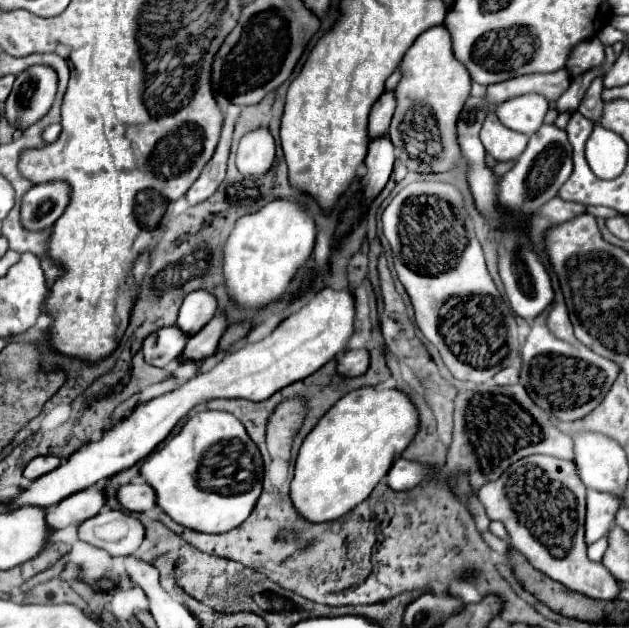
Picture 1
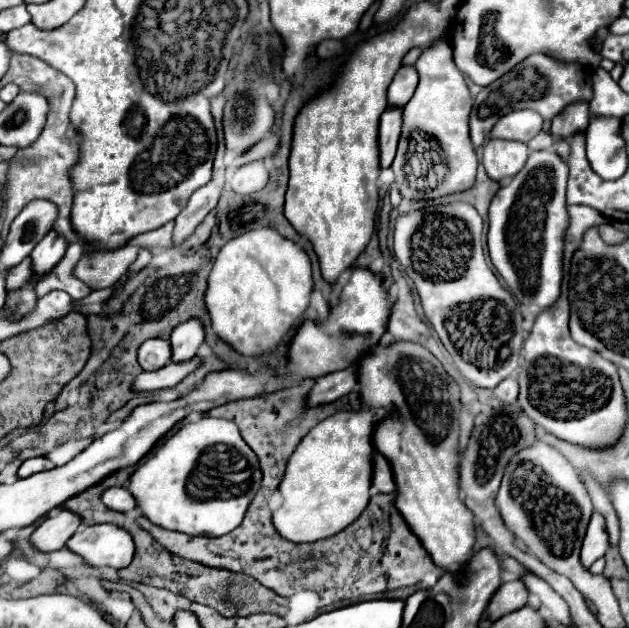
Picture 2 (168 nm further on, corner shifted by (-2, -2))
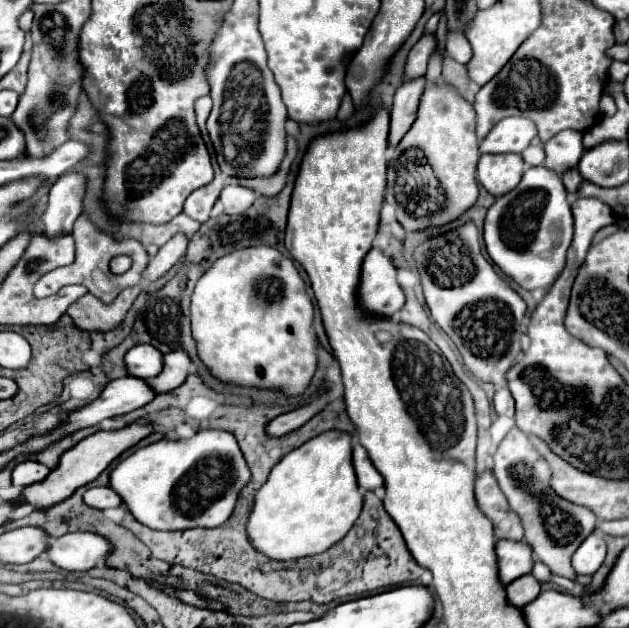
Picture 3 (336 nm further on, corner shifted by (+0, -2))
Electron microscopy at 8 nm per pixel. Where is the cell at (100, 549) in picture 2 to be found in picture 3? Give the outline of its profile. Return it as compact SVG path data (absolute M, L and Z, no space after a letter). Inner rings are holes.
M70 533L48 541L48 559L66 571L88 571L98 559L106 557L110 545L104 543L100 535L90 533Z

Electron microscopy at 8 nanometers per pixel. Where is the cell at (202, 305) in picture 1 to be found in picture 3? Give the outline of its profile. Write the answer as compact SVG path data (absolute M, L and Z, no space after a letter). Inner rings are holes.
M172 351L170 355L164 355L162 373L150 379L148 385L156 395L170 393L184 383L184 379L188 377L188 369L190 369L190 357L184 351Z

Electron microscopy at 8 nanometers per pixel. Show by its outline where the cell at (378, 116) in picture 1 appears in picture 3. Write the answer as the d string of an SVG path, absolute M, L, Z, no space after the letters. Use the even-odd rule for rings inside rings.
M434 33L424 35L410 51L408 61L406 61L406 79L416 79L416 75L424 75L426 73L426 63L430 59L430 55L436 49L436 37Z

